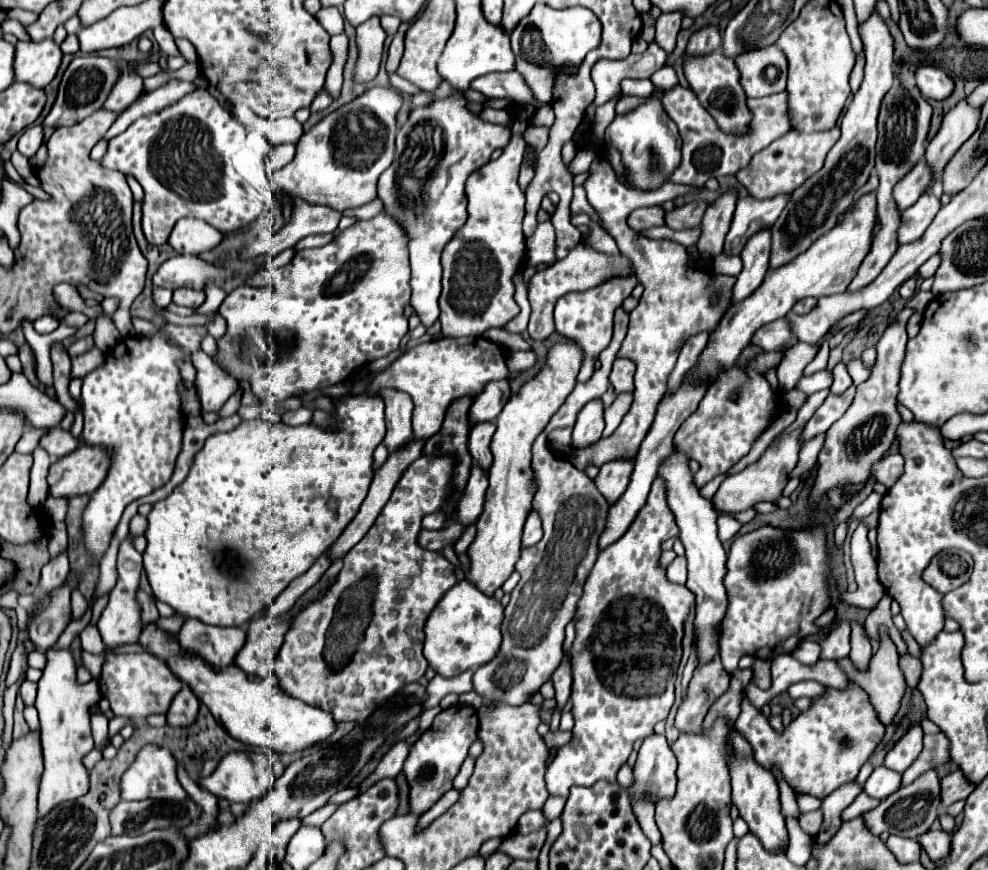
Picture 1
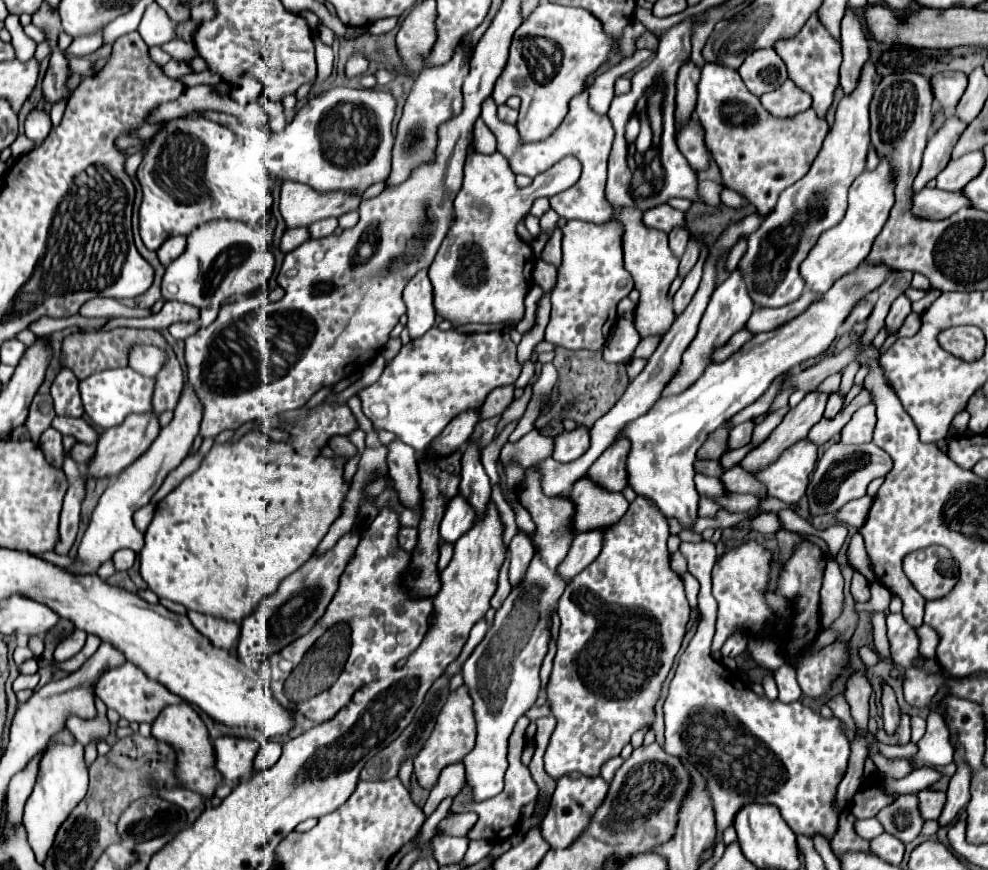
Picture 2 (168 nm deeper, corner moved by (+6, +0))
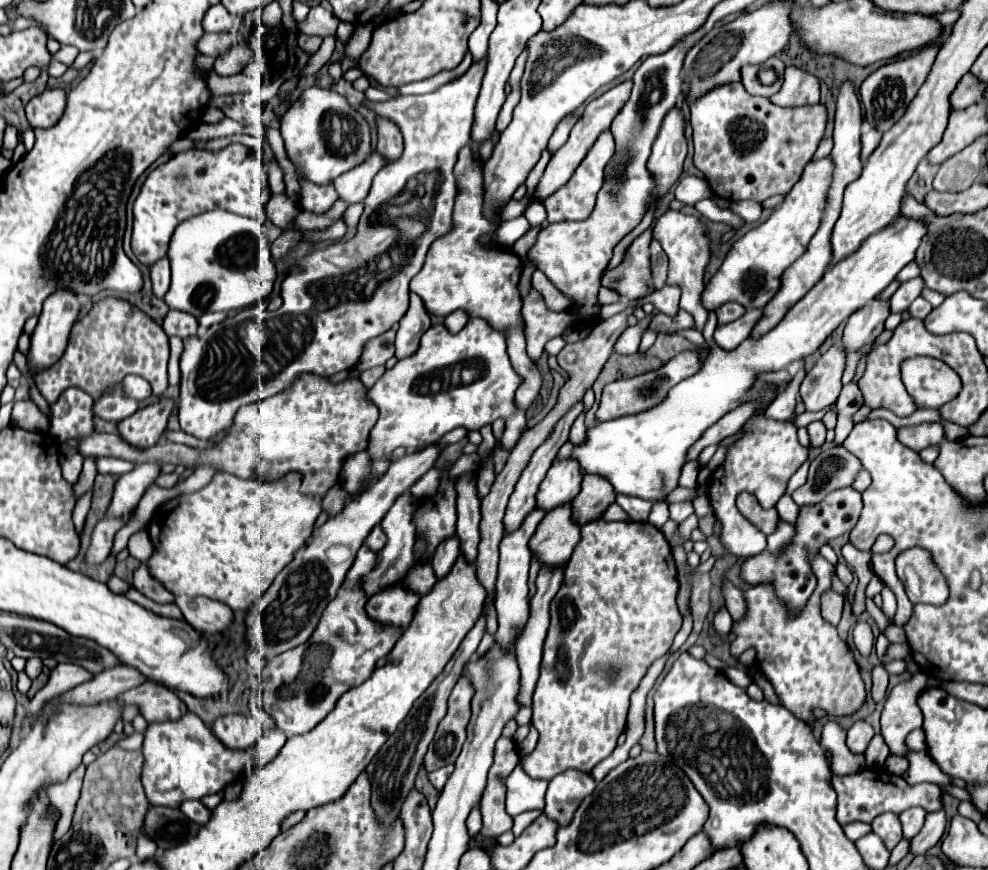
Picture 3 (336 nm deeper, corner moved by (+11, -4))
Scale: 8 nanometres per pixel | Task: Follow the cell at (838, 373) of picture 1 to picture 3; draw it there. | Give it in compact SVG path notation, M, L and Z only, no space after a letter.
M822 420L810 422L808 424L808 434L810 434L812 446L822 446L824 440L826 440L826 426L824 426L824 422Z

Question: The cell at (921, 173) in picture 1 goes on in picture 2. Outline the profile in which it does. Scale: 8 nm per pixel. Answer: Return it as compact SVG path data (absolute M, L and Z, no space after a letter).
M949 116L943 126L929 138L925 154L923 154L923 164L919 174L915 176L915 184L913 190L919 192L929 180L933 180L951 160L951 152L953 152L953 144L957 144L959 136L965 132L967 124L963 120L959 120L957 116Z

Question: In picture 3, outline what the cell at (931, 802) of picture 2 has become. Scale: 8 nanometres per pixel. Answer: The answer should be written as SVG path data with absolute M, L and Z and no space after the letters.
M908 808L908 810L904 810L900 814L904 838L916 836L922 830L922 826L924 826L924 818L926 818L926 812L922 808Z

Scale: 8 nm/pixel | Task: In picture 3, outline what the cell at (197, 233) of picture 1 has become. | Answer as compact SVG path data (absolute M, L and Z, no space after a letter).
M160 258L150 266L150 276L152 276L152 288L158 298L162 298L170 286L170 260Z

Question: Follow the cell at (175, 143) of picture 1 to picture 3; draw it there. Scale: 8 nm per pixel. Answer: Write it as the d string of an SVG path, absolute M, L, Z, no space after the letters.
M234 142L218 152L202 148L184 150L152 170L148 180L142 184L142 192L134 202L132 250L142 264L150 266L166 256L172 234L182 220L198 216L204 210L208 212L222 208L234 214L258 218L262 222L266 218L264 206L268 200L270 188L266 168L252 148Z

